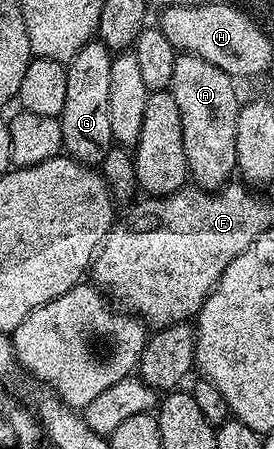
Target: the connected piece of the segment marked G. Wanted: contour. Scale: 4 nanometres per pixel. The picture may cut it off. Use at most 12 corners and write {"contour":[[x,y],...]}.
{"contour":[[105,43],[82,45],[66,66],[59,115],[64,151],[99,165],[110,133]]}

